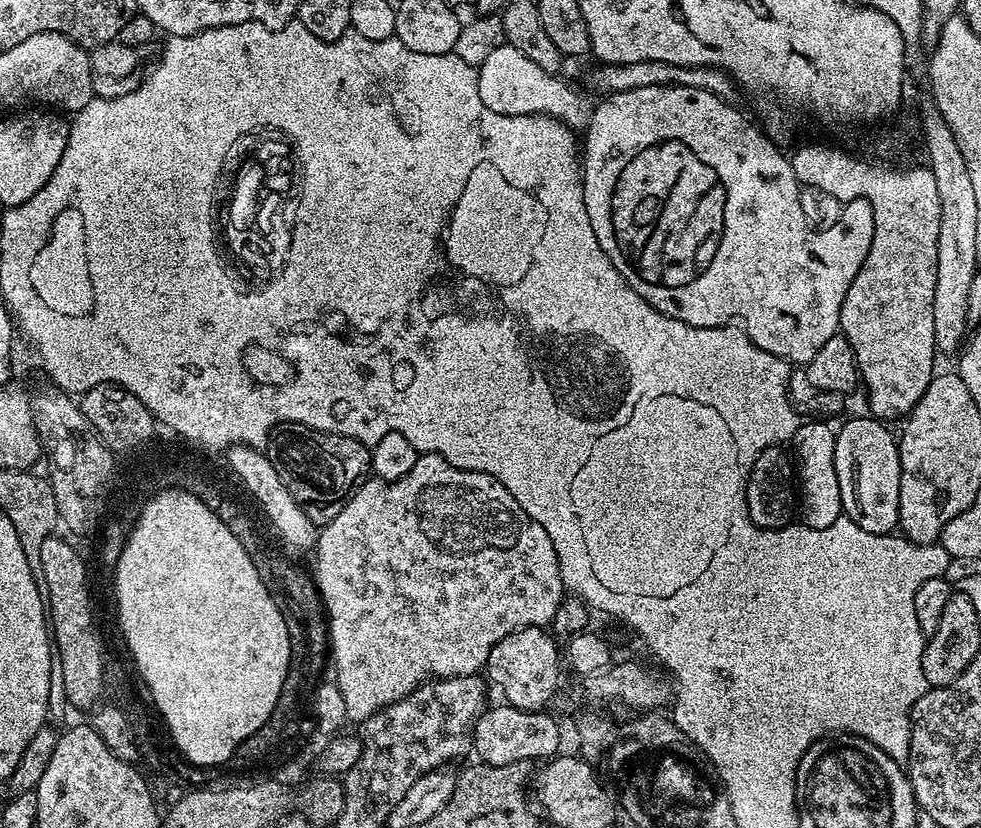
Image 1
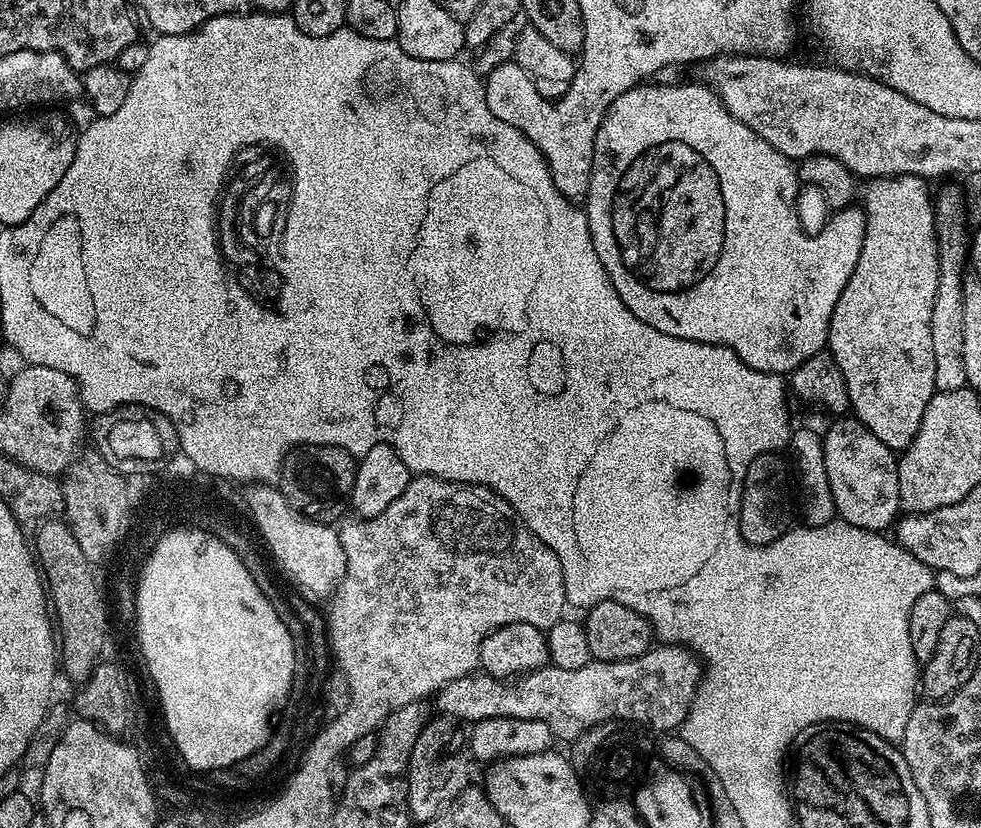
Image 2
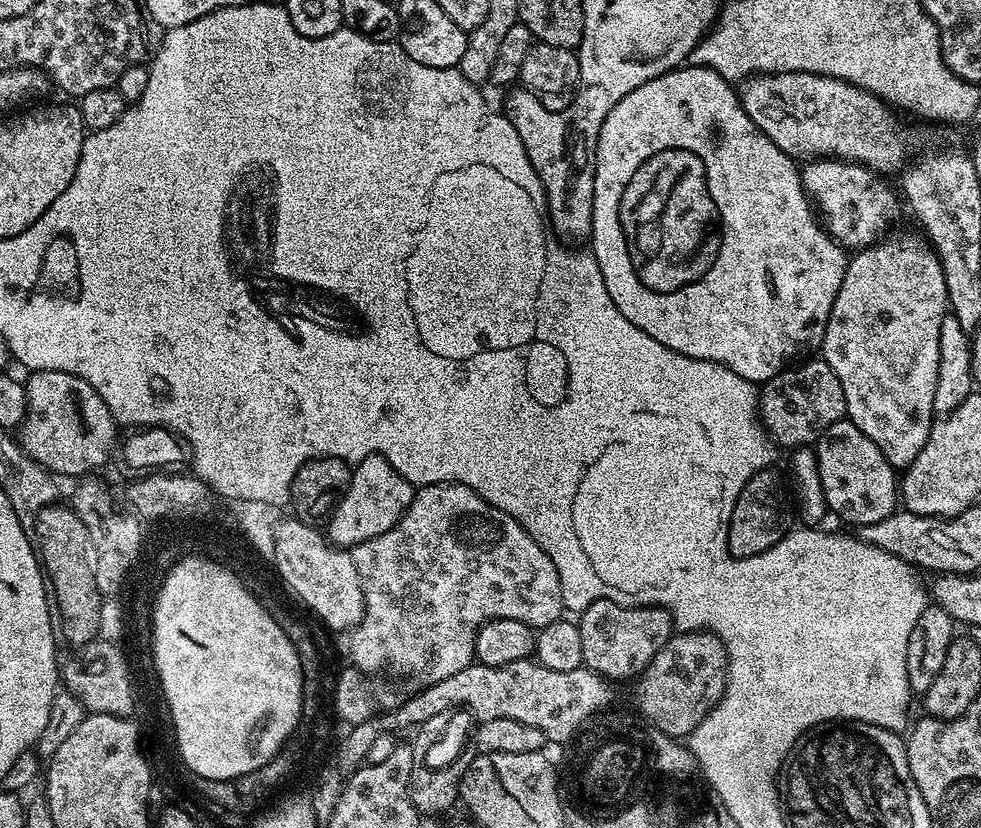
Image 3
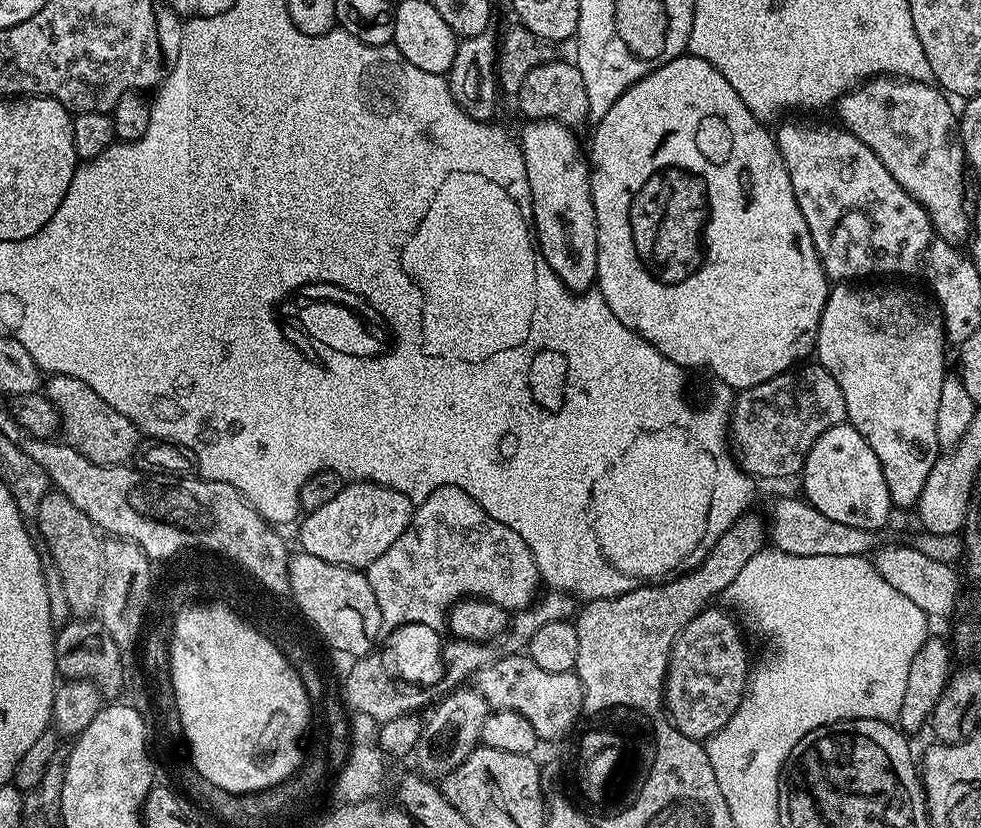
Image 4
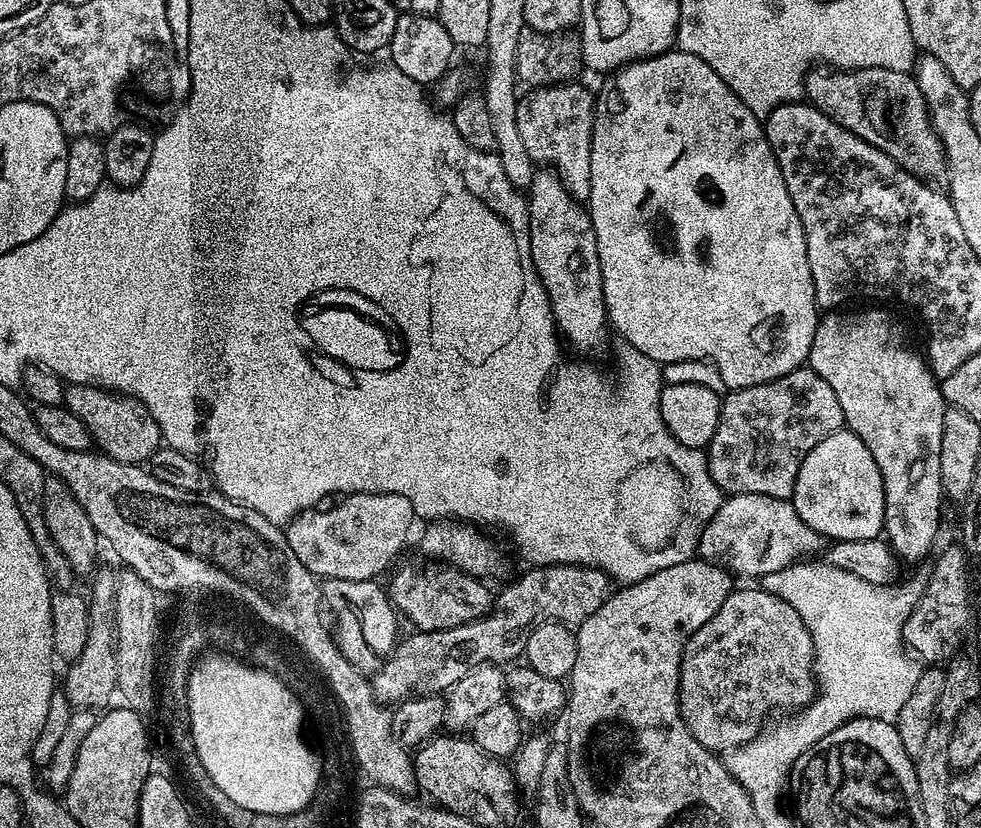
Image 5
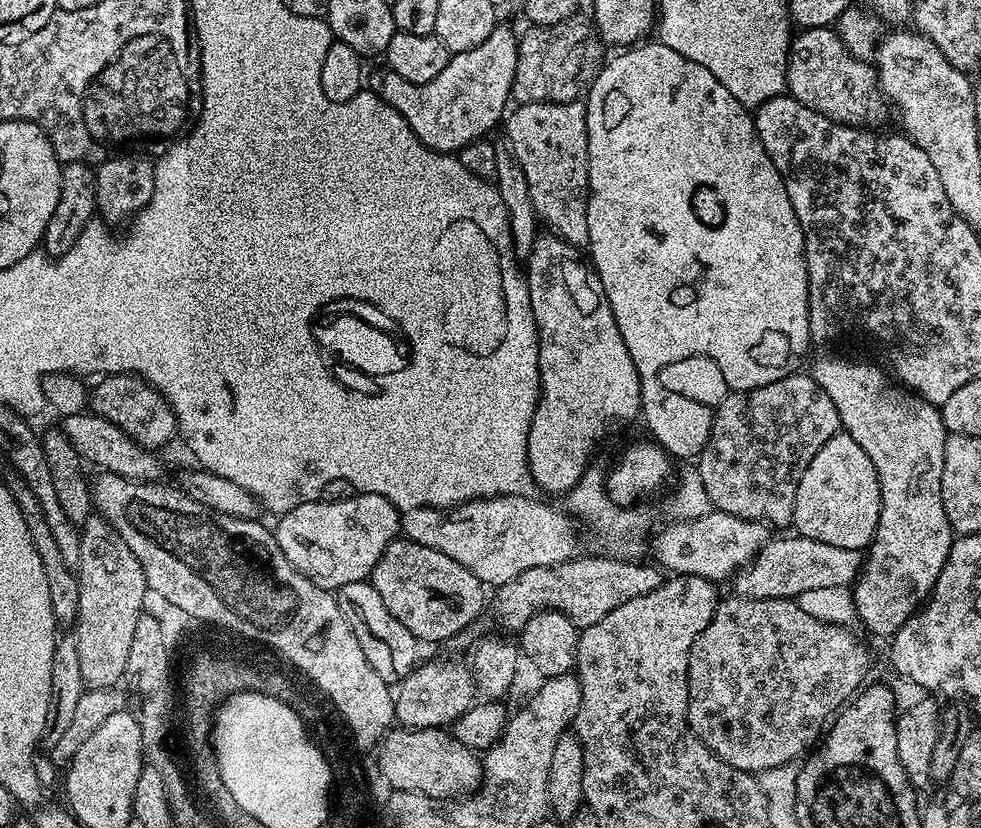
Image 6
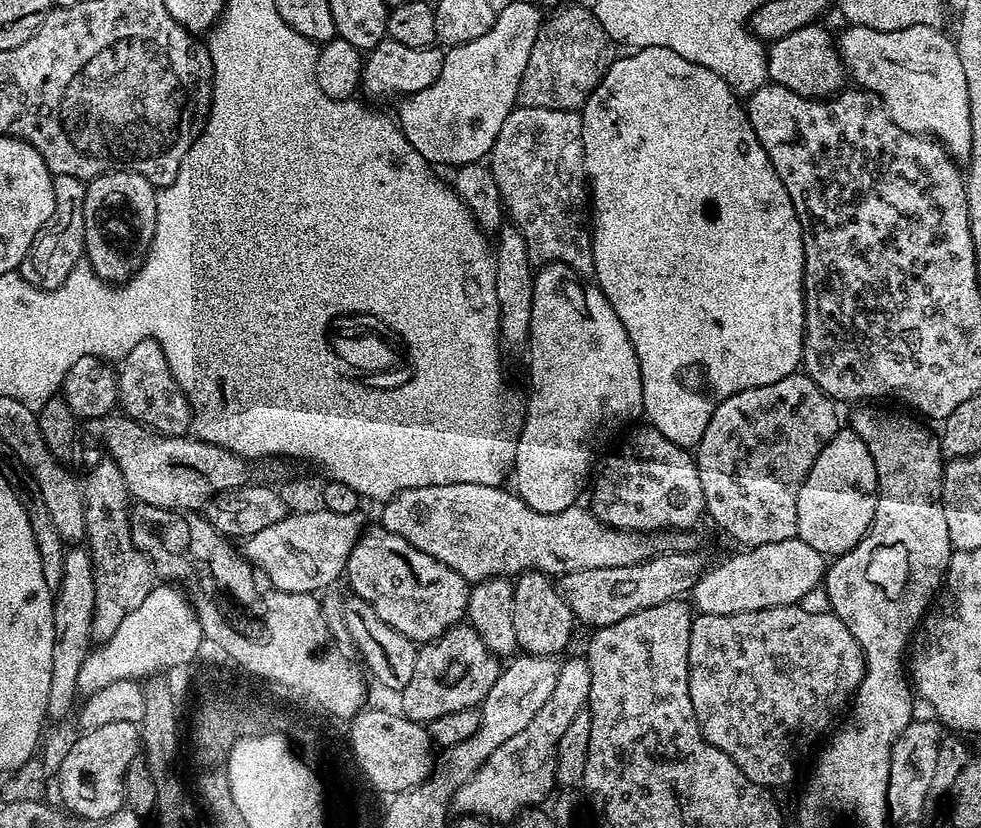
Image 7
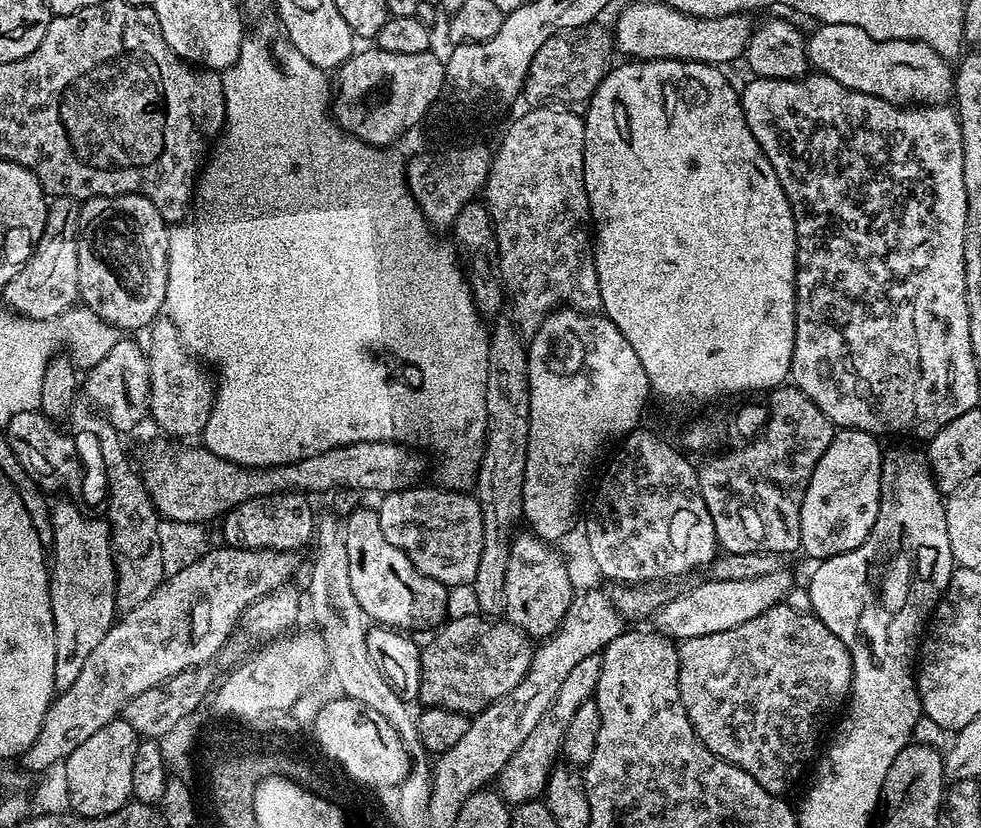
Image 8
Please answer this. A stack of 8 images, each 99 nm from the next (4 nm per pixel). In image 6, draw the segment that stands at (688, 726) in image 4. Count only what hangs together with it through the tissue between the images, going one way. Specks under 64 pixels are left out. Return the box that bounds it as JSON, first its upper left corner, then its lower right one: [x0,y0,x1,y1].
[688,596,868,774]

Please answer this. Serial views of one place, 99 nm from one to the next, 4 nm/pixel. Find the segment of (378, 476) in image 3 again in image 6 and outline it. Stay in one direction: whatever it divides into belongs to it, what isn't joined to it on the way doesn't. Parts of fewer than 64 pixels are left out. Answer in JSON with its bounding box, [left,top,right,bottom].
[274,492,402,590]

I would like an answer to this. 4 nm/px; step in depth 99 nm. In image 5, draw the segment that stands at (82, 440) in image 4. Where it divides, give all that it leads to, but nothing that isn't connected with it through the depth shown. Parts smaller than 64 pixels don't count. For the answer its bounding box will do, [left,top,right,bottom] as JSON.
[63,384,162,465]

